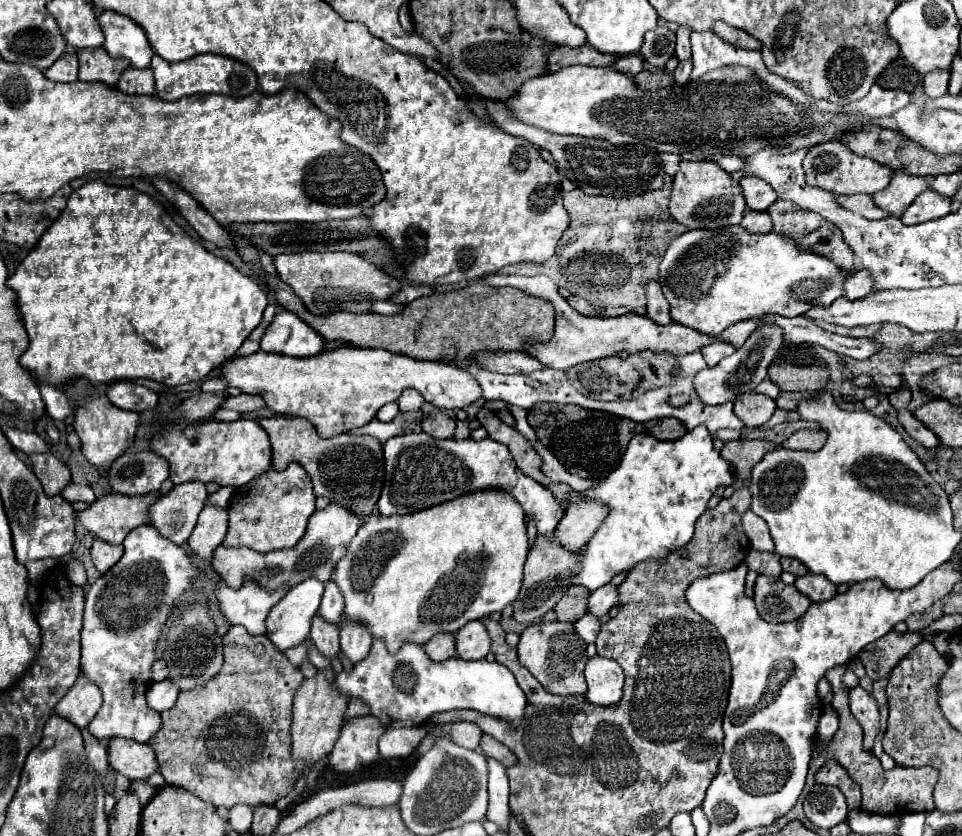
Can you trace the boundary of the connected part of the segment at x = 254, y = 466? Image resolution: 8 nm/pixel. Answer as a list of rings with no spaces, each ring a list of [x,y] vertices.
[[[244,418],[236,422],[206,420],[188,426],[164,426],[152,434],[150,450],[156,450],[162,458],[168,460],[170,480],[174,484],[200,480],[238,488],[272,466],[272,450],[266,430],[258,422]]]

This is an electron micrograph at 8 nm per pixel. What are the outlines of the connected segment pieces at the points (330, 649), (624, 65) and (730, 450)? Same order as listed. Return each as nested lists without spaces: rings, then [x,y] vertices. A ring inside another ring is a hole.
[[[314,614],[310,638],[320,650],[320,654],[324,654],[326,658],[334,658],[340,652],[338,634],[340,634],[340,626],[328,624],[326,620],[320,620],[320,614]]]
[[[640,54],[622,56],[620,60],[616,60],[616,62],[612,64],[612,68],[618,70],[618,72],[624,72],[624,74],[632,74],[632,76],[636,76],[636,74],[644,68],[644,60],[640,58]]]
[[[738,438],[738,440],[730,440],[724,444],[724,448],[720,450],[722,458],[726,458],[734,470],[736,470],[736,476],[742,476],[742,480],[748,484],[750,480],[750,470],[754,464],[758,464],[766,452],[774,450],[776,446],[772,442],[766,442],[766,440],[744,440],[744,438]]]

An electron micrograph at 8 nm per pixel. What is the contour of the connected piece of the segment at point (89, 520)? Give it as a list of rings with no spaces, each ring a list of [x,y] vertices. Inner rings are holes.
[[[160,492],[144,496],[106,494],[92,502],[88,510],[80,512],[80,522],[94,536],[110,544],[122,544],[130,530],[148,524],[148,508],[156,496],[160,496]]]

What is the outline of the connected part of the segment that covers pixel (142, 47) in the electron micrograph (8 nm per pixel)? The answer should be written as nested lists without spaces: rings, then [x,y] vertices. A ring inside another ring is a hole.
[[[102,12],[98,16],[98,24],[104,32],[104,50],[110,56],[128,58],[134,68],[148,68],[154,56],[144,30],[128,20],[128,16],[120,16],[114,12]]]

